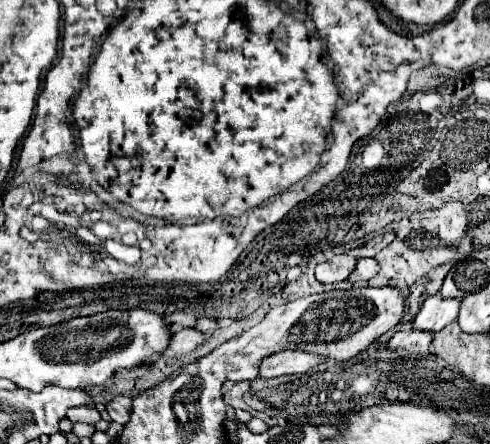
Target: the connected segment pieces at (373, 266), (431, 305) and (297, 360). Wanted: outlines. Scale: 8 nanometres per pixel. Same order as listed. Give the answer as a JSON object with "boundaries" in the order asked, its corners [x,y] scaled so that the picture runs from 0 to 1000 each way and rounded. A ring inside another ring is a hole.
{"boundaries":[[[[737,581],[729,590],[729,604],[720,608],[720,622],[712,622],[712,635],[749,635],[773,613],[773,595],[765,581]]],[[[876,667],[851,716],[843,721],[843,739],[847,743],[867,743],[867,748],[896,748],[904,743],[912,730],[920,730],[941,694],[941,676],[924,676],[924,671],[904,671],[904,667]]],[[[578,788],[569,797],[545,802],[529,824],[529,842],[537,851],[627,842],[627,838],[639,838],[655,815],[663,815],[659,802],[639,802],[614,788]]]]}

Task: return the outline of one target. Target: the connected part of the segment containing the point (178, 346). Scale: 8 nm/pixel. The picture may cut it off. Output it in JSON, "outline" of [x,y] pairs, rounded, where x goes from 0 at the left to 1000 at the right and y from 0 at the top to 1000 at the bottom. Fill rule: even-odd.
{"outline":[[[382,739],[369,748],[357,748],[349,770],[345,770],[345,793],[357,802],[373,802],[394,793],[402,779],[410,779],[418,770],[418,752],[410,752],[398,739]]]}

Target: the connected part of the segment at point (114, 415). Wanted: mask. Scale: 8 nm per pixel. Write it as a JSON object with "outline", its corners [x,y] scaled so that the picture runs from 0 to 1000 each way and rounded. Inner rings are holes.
{"outline":[[[231,892],[227,901],[218,901],[214,910],[222,937],[231,950],[243,955],[259,955],[263,950],[263,928],[267,928],[267,896],[263,892]]]}

